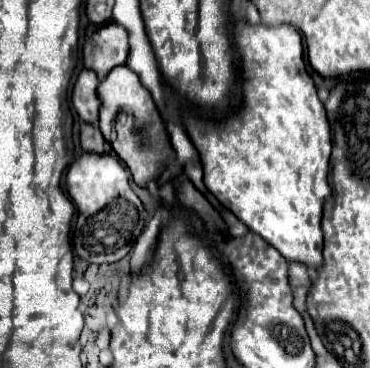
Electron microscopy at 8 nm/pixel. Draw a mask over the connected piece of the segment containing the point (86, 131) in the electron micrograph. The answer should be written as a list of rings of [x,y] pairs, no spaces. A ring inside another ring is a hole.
[[[87,123],[81,125],[81,147],[87,153],[97,153],[97,155],[107,153],[107,143],[99,133],[97,125],[87,125]]]

